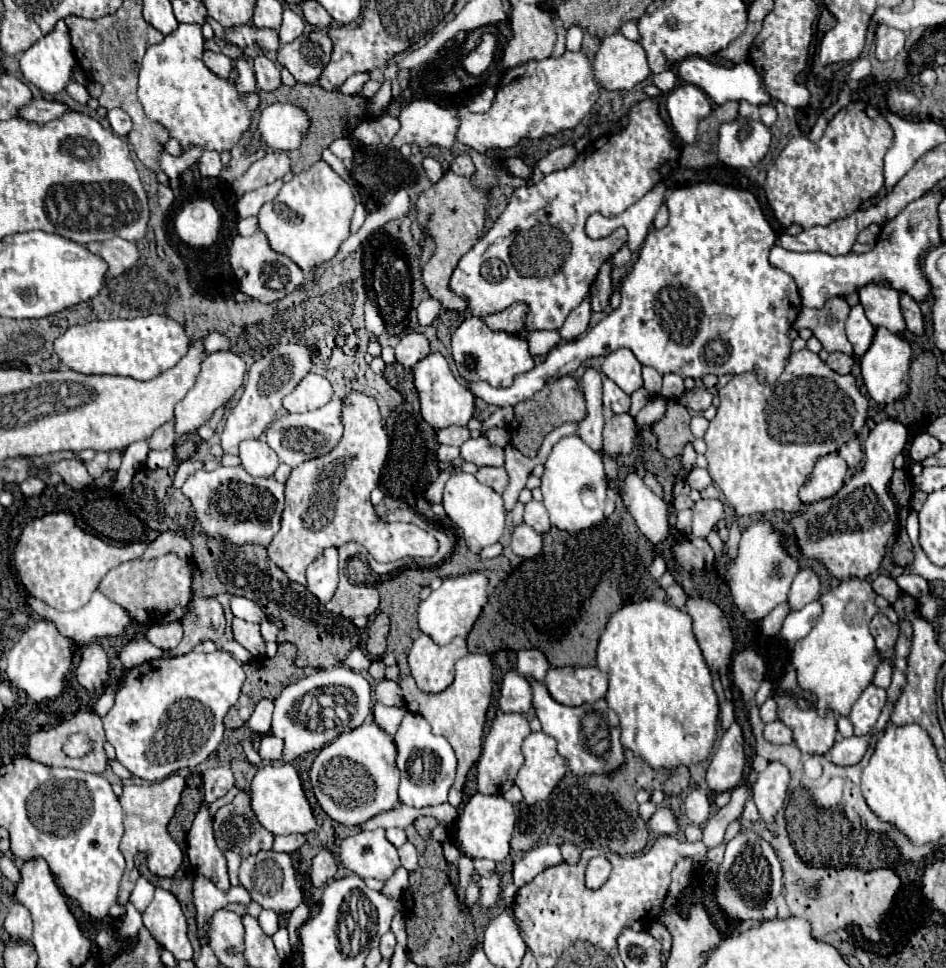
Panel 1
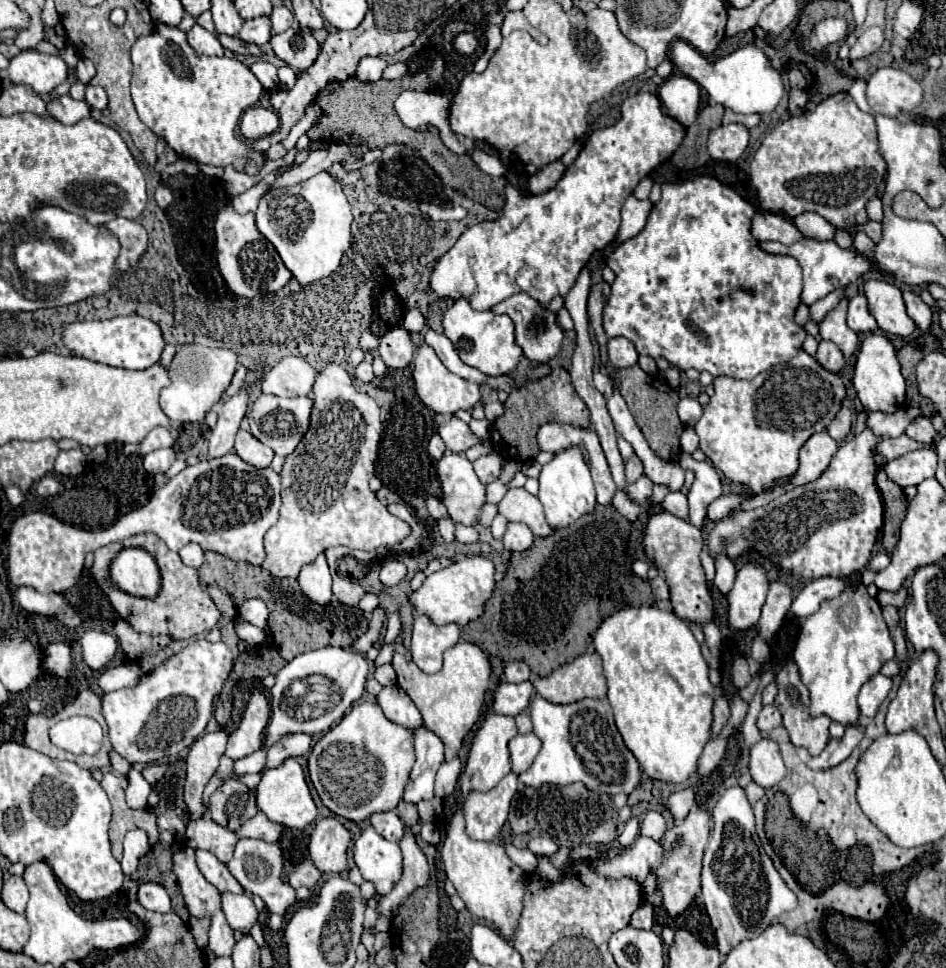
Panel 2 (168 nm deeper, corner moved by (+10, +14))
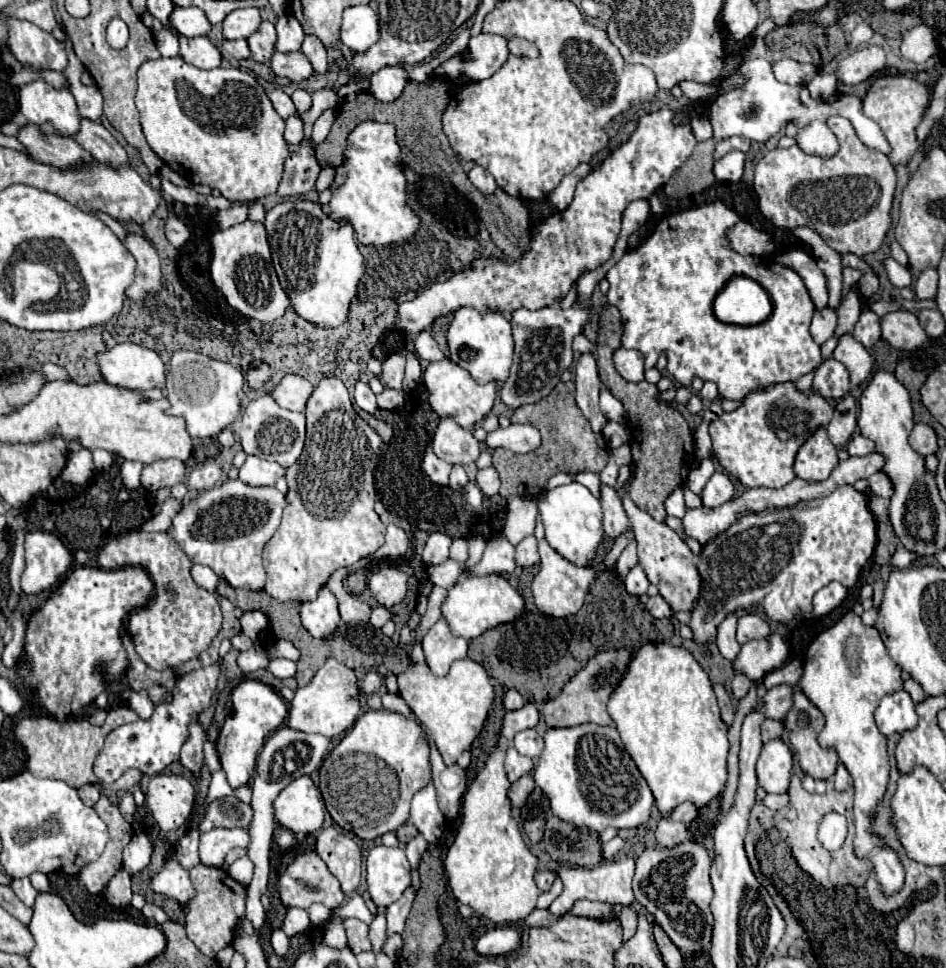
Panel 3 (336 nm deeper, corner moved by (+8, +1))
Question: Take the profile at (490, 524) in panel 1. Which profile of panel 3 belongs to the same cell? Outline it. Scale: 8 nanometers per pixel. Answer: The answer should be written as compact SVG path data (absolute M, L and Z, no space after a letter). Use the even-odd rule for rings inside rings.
M454 465L452 473L450 473L450 487L452 489L462 489L466 483L468 483L468 477L466 477L464 467L462 465Z

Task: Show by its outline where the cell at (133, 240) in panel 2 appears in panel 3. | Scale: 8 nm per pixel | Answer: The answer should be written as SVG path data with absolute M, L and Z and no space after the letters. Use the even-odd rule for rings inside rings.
M128 233L126 237L126 249L136 257L138 269L136 269L136 279L126 291L126 295L136 301L138 305L144 305L144 299L148 293L162 289L162 273L160 273L160 257L144 237Z

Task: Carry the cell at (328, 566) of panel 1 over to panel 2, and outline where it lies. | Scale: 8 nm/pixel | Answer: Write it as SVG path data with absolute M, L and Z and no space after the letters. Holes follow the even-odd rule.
M318 554L318 558L312 564L302 566L300 576L298 576L302 592L318 604L328 604L332 598L332 576L328 570L326 554Z

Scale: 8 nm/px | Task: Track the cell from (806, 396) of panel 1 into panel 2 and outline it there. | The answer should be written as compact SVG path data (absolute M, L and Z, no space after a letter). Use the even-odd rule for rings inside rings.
M802 348L798 350L798 354L796 354L792 360L788 360L788 362L784 362L784 364L776 364L774 368L770 368L770 370L766 370L766 372L760 372L760 374L758 374L756 378L752 378L752 380L736 380L736 378L730 378L730 376L716 376L712 386L714 386L714 396L712 396L710 402L704 406L704 414L702 414L702 418L700 418L700 420L696 422L696 426L694 426L694 428L696 428L696 434L698 434L698 438L700 438L700 450L706 454L706 458L710 458L710 462L714 464L714 468L720 470L730 482L736 482L736 484L746 486L752 494L760 494L760 492L772 488L780 478L788 478L788 476L792 476L792 474L796 472L800 446L802 446L812 434L822 432L824 428L828 428L828 424L830 424L830 422L834 420L834 416L838 414L838 410L840 410L840 406L842 406L842 400L846 398L846 386L844 386L844 382L840 380L840 376L834 374L834 372L830 372L830 370L826 370L826 368L822 368L822 366L818 364L818 360L816 360L814 356L810 356L808 352L804 352Z

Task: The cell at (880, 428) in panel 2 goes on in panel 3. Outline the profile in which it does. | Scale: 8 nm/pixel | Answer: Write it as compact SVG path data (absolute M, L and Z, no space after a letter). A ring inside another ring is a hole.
M854 433L852 439L846 443L846 451L850 453L850 457L864 457L874 451L874 443L870 443L870 439L862 437L860 433Z

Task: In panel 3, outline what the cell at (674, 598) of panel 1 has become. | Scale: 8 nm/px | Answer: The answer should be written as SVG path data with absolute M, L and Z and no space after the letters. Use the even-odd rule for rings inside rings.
M662 595L648 597L648 599L646 599L646 611L648 611L654 619L672 617L672 609L670 609L670 605L664 601L664 597L662 597Z

